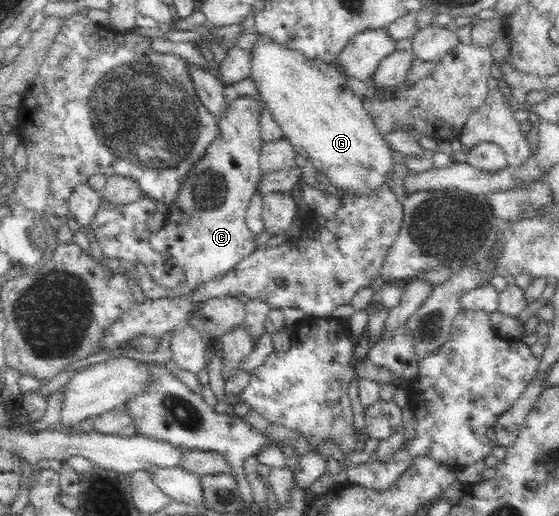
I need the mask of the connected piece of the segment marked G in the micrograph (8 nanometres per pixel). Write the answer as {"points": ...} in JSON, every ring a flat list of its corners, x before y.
{"points":[[257,31,248,55,248,78,254,82,272,120,280,126,282,138,294,147,296,154,325,172,338,189,368,193,386,183,391,148,376,131,363,101,350,89,338,67,316,57,309,59,299,50]]}

